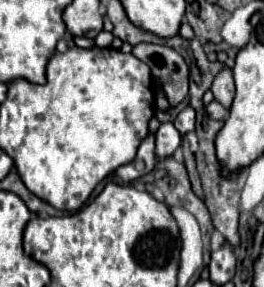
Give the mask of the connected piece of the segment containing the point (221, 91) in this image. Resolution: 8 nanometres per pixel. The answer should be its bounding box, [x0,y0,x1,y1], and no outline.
[212,68,234,108]

